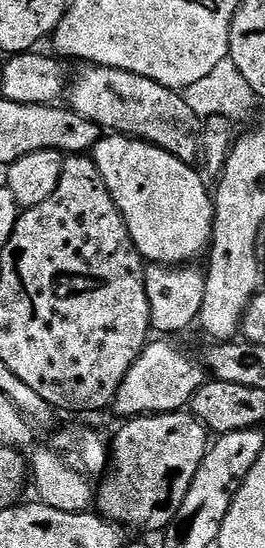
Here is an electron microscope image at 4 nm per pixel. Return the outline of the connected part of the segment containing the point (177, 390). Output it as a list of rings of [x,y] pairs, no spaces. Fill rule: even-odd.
[[[154,340],[146,345],[141,358],[127,373],[127,379],[117,392],[112,408],[117,409],[121,419],[146,417],[149,413],[176,413],[184,410],[192,402],[199,387],[207,380],[207,370],[200,360],[188,357],[181,349],[168,345],[165,341]]]

